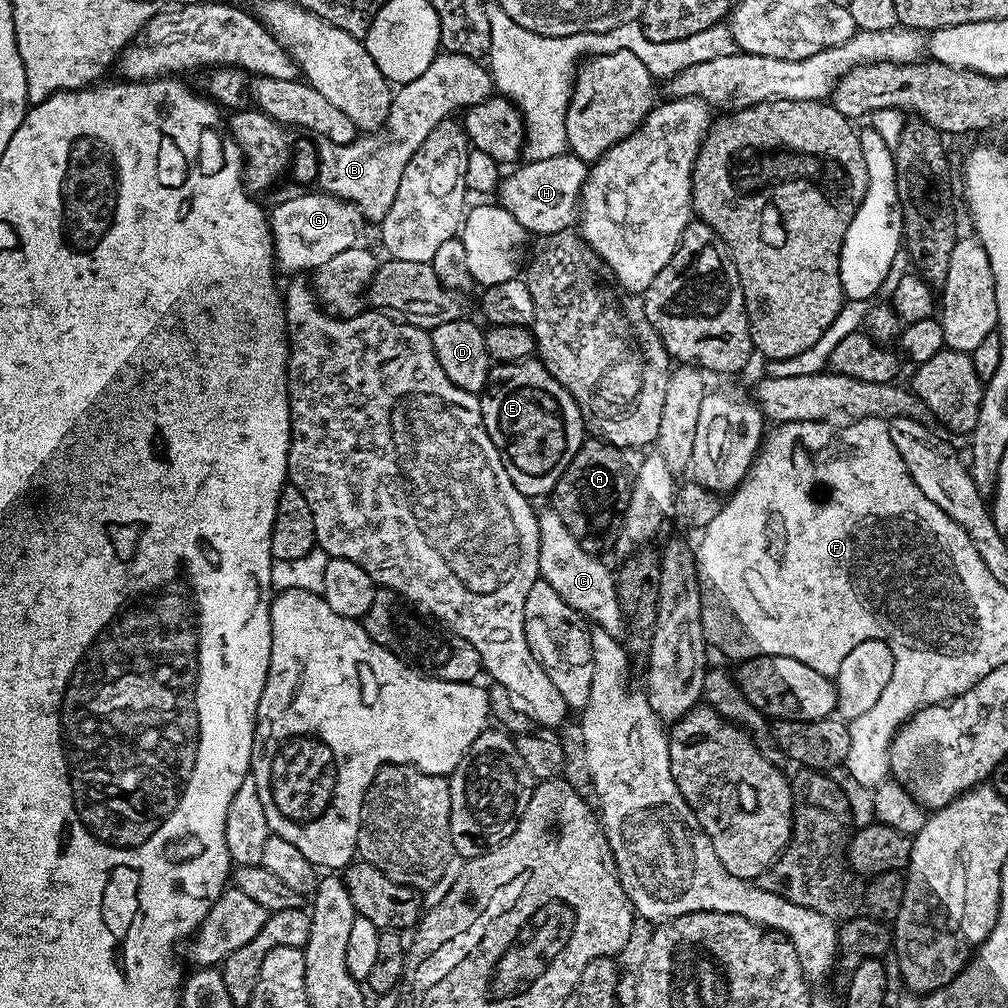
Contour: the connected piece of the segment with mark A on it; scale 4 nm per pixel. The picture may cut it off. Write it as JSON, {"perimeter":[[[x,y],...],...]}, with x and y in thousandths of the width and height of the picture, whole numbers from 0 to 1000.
{"perimeter":[[[594,435],[580,436],[573,450],[569,450],[565,462],[562,462],[558,474],[554,474],[552,484],[546,490],[546,500],[558,514],[558,518],[562,518],[562,526],[569,530],[577,546],[595,550],[598,549],[598,544],[606,545],[610,541],[611,535],[615,532],[615,524],[619,520],[619,507],[623,505],[627,480],[631,476],[639,453],[640,449],[634,444],[614,444]]]}

